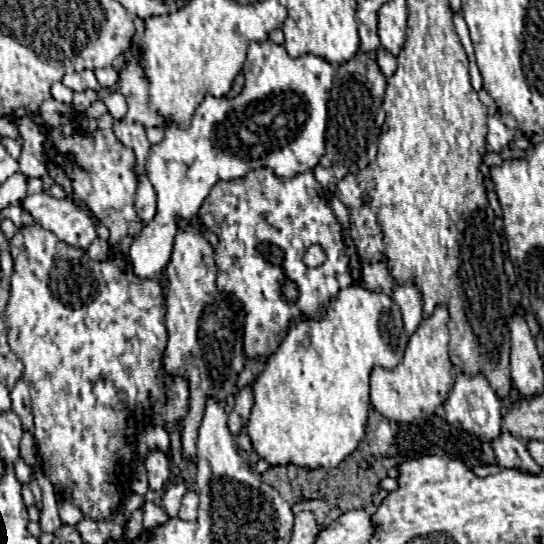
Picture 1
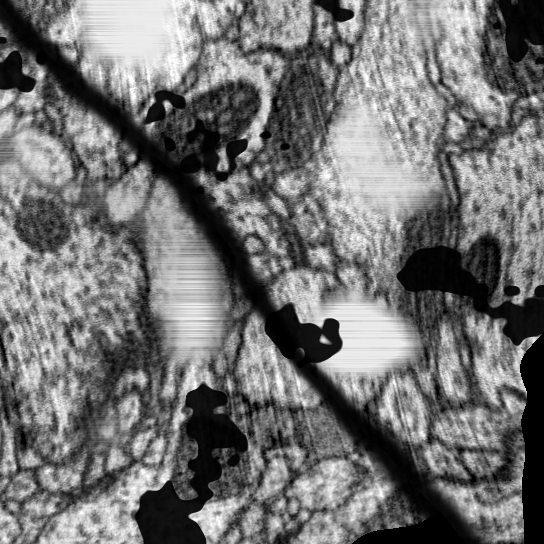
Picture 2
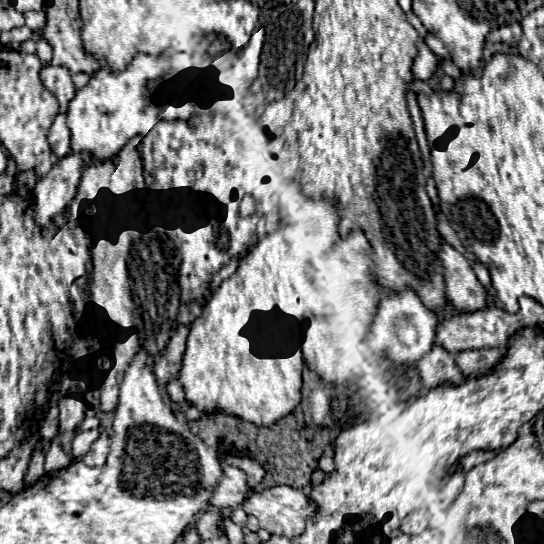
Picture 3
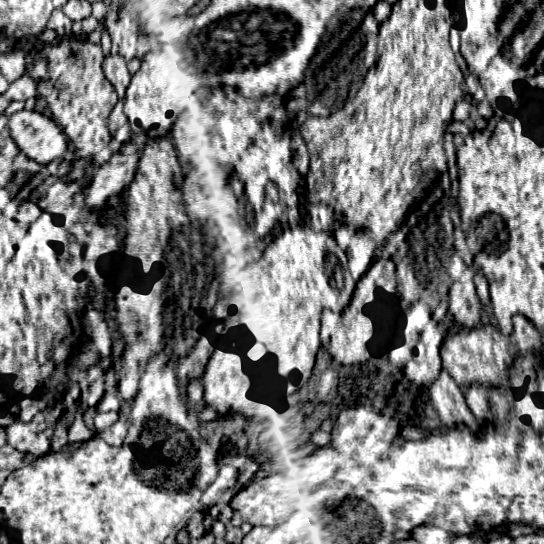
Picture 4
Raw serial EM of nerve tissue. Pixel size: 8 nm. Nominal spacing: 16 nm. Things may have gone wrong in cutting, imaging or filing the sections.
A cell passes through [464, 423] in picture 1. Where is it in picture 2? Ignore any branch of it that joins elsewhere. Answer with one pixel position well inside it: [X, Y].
[403, 406]

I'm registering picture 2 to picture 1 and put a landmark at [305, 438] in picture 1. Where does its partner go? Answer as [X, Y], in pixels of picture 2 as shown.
[286, 380]

